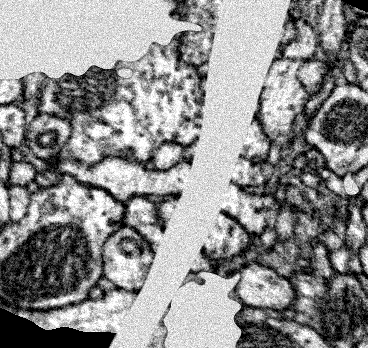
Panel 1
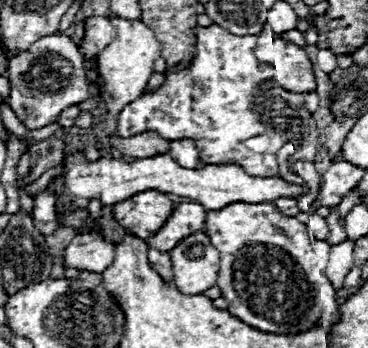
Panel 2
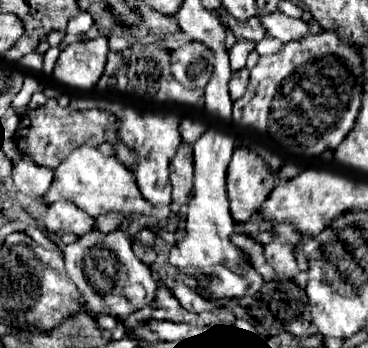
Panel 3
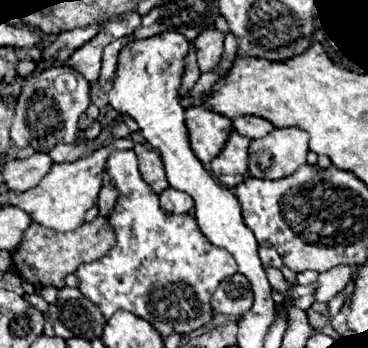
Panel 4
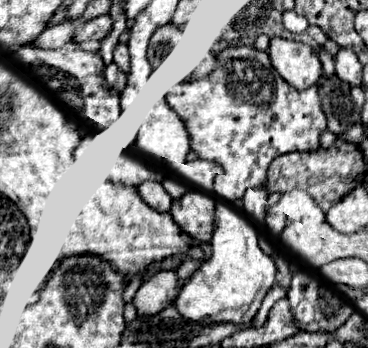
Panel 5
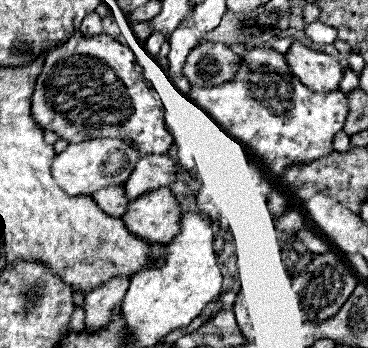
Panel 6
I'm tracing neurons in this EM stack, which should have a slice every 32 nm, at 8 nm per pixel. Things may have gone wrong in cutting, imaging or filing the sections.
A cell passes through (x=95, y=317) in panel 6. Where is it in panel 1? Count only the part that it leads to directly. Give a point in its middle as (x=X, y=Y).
(x=259, y=286)

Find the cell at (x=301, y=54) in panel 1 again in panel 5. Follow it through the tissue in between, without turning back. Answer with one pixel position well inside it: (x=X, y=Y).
(x=352, y=212)

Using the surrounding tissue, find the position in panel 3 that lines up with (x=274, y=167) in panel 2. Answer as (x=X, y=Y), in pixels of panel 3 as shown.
(x=196, y=92)

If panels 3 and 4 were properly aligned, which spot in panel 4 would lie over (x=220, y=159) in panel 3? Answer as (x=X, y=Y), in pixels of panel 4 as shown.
(x=190, y=164)

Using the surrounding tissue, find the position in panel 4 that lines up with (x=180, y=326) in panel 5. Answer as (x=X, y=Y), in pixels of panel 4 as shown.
(x=176, y=22)

